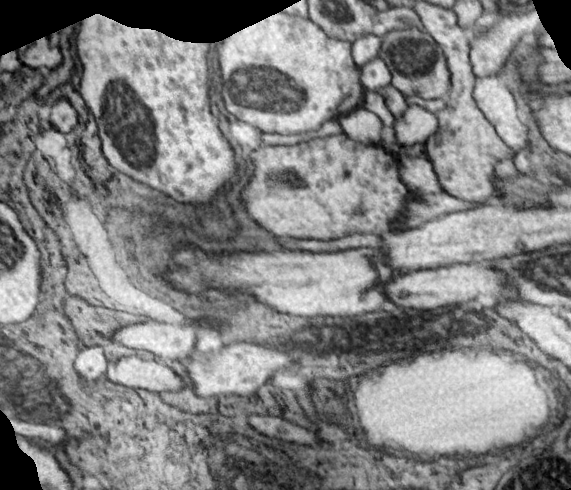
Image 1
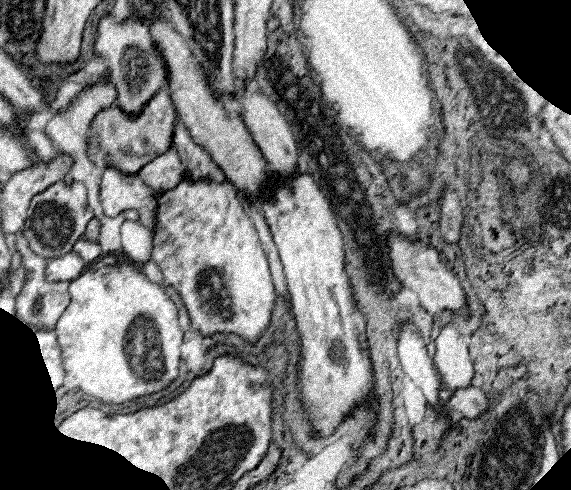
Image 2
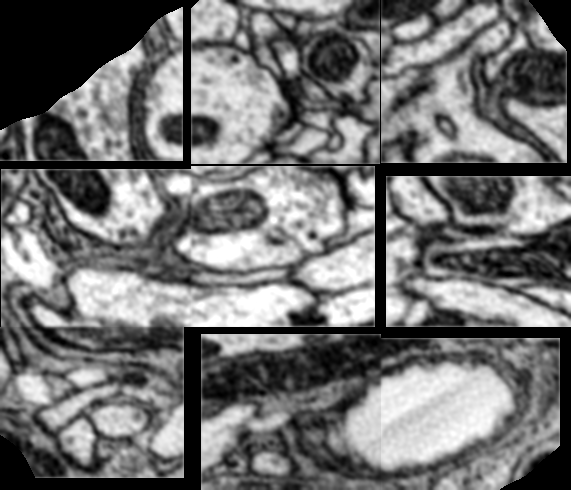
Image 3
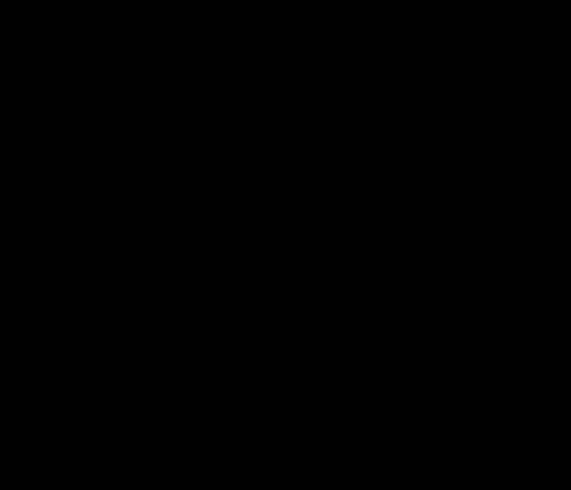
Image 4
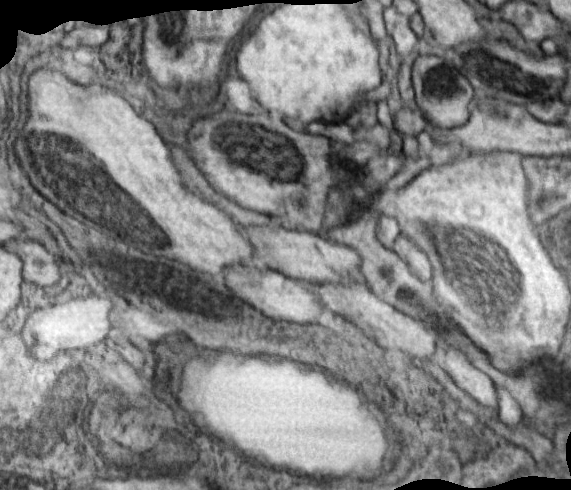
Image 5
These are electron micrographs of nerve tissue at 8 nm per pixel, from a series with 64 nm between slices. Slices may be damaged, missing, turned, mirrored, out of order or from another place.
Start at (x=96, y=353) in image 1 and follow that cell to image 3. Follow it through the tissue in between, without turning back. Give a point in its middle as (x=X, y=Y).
(x=78, y=441)

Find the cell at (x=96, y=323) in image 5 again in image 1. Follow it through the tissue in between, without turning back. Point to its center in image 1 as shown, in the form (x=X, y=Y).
(x=242, y=369)

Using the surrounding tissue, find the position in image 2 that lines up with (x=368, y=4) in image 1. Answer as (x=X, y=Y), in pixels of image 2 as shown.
(x=20, y=280)

